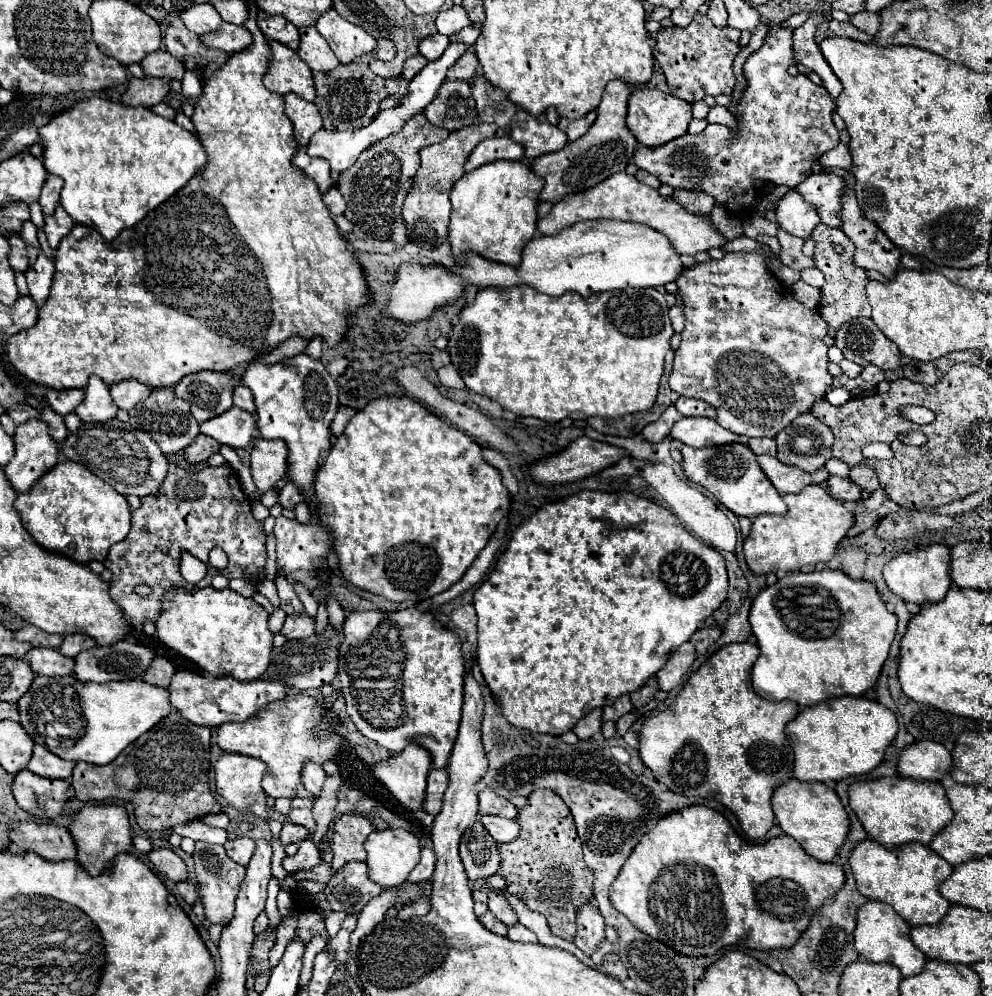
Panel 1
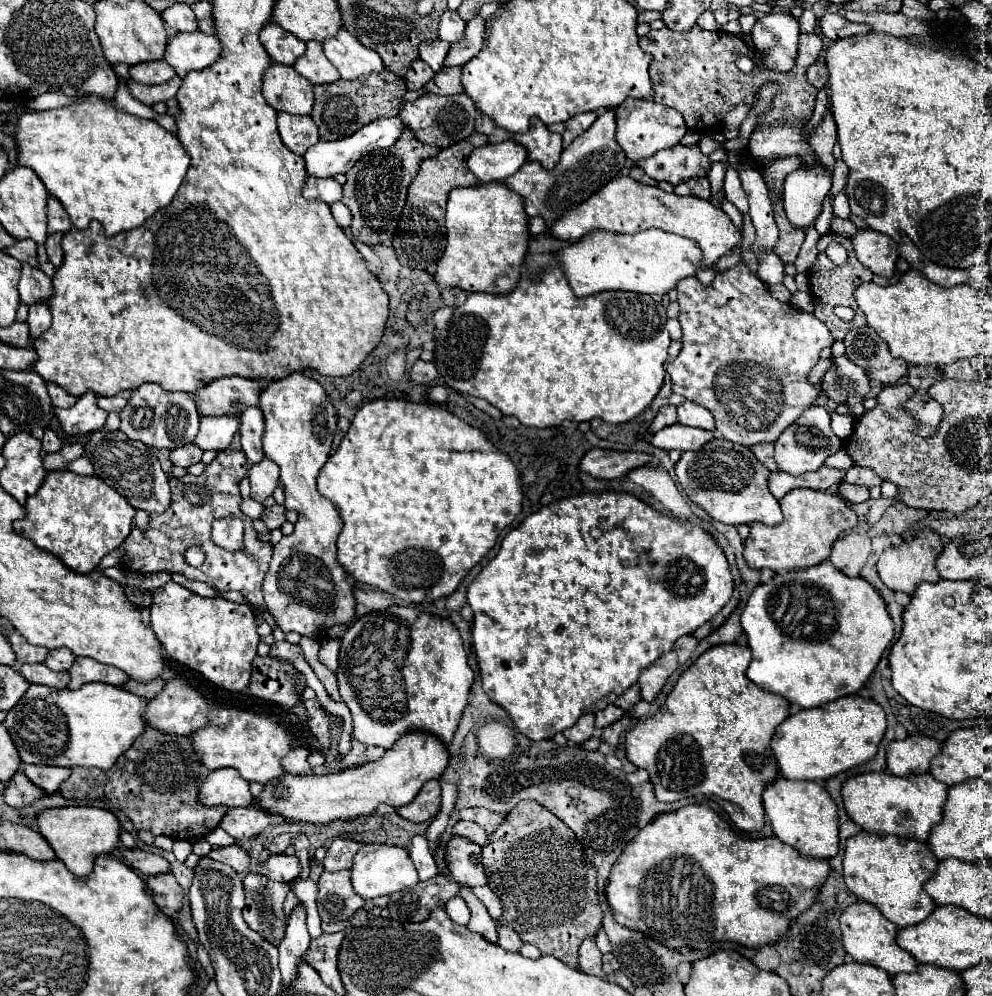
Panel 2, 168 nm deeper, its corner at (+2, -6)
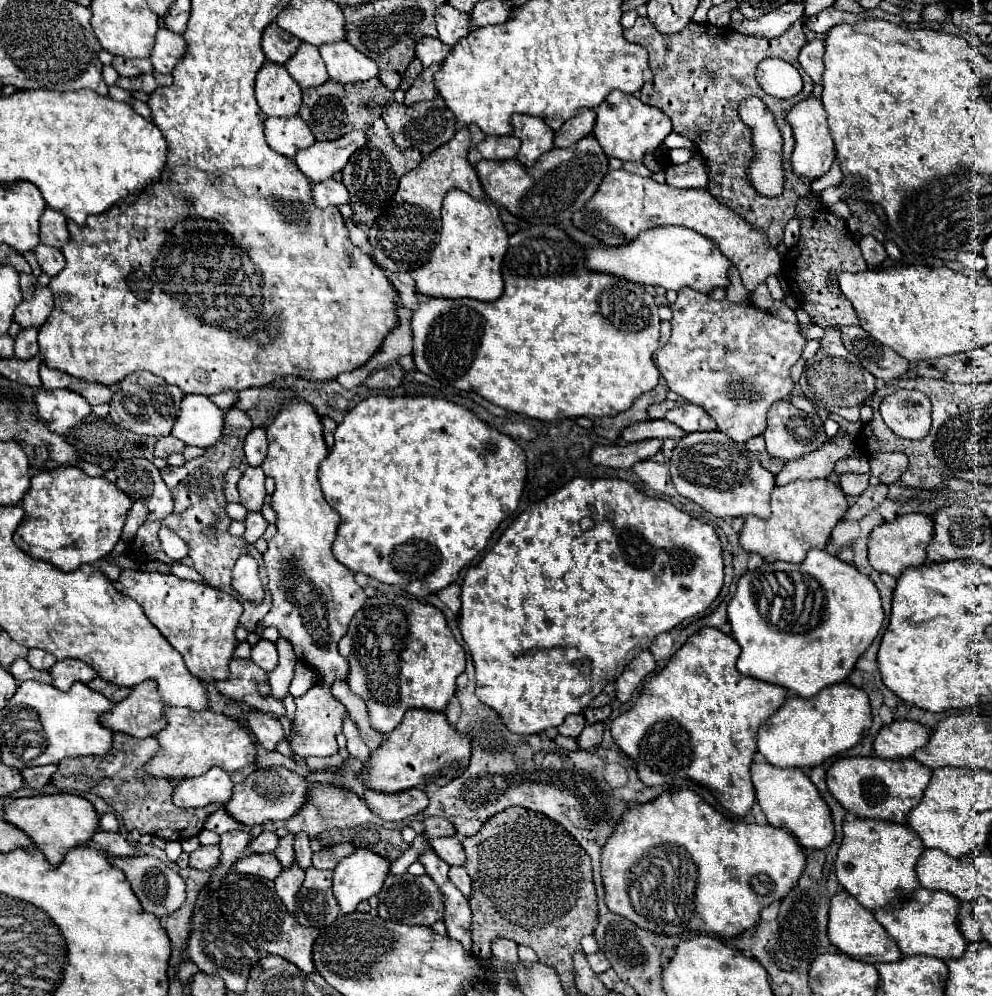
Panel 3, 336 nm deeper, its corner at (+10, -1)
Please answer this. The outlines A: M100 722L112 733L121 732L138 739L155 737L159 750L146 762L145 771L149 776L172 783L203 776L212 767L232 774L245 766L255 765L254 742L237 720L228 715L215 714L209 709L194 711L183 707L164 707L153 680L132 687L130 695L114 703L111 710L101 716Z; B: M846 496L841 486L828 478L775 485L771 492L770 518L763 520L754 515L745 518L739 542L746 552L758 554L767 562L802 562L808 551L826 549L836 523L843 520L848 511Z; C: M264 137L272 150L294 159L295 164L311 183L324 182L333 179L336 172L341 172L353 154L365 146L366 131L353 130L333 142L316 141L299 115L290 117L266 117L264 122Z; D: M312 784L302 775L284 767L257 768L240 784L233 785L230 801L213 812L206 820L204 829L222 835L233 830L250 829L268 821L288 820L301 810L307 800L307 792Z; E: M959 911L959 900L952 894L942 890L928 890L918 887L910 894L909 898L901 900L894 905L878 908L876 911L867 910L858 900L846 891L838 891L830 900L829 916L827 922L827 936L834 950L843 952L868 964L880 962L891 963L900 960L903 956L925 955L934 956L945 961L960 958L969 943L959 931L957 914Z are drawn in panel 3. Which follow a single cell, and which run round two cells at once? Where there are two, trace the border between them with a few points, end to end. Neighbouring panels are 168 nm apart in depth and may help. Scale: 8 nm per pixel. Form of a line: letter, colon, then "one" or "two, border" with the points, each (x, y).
A: two, border (165, 707), (162, 713), (165, 724), (156, 736)
B: one
C: two, border (317, 141), (300, 149), (293, 158)
D: two, border (222, 806), (233, 817), (245, 828)
E: two, border (873, 911), (875, 919), (894, 940), (903, 955)

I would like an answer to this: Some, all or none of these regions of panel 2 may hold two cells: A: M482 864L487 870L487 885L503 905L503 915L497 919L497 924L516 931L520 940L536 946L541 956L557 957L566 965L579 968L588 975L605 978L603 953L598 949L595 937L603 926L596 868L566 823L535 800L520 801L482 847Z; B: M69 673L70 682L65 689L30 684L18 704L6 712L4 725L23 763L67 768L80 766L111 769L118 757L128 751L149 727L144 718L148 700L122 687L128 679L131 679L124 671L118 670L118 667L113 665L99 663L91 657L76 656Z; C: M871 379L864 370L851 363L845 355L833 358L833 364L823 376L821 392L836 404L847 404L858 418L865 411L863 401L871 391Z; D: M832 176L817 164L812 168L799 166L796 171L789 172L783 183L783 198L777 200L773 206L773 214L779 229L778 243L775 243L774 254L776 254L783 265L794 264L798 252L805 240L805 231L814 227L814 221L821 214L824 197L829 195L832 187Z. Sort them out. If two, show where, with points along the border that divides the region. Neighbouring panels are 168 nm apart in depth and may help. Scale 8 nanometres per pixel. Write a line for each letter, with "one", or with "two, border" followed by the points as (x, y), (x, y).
A: two, border (594, 936), (590, 934), (579, 945), (577, 957), (579, 967)
B: two, border (121, 687), (109, 683), (86, 682), (75, 689), (67, 688)
C: one
D: two, border (782, 199), (783, 213), (787, 221), (795, 228), (804, 232)

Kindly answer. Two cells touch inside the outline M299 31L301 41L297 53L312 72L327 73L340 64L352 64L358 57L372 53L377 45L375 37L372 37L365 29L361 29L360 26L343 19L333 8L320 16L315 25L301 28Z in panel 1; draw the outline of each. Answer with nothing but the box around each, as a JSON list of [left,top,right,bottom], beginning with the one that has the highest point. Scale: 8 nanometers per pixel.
[[315,8,376,64],[297,25,341,73]]

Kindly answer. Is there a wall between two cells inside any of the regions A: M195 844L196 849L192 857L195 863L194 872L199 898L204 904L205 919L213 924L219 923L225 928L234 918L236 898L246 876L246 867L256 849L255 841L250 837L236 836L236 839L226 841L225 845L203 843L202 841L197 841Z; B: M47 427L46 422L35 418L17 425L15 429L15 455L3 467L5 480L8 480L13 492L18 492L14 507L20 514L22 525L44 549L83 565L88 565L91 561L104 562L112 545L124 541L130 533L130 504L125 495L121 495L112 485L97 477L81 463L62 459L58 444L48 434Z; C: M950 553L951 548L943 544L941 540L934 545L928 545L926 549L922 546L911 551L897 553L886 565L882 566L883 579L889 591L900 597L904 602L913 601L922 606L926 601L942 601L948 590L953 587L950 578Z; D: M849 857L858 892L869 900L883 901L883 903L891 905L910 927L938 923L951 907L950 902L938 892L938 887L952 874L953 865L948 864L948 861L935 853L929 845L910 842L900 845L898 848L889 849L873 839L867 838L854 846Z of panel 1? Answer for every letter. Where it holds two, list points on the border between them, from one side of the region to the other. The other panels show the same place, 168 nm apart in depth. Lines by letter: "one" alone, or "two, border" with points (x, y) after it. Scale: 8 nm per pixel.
A: two, border (223, 845), (224, 851), (235, 862), (245, 867)
B: two, border (61, 458), (26, 492), (18, 494)
C: one
D: one

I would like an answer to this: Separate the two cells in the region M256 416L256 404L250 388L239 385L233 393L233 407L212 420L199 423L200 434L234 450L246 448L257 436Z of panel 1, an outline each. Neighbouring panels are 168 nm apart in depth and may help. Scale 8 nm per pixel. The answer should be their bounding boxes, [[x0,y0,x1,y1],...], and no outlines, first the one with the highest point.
[[233,385,257,416],[199,406,257,449]]

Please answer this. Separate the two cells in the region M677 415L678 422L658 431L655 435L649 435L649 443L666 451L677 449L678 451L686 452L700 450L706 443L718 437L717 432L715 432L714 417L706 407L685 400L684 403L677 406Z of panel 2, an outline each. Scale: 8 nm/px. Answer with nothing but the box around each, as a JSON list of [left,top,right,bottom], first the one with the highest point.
[[677,400,715,431],[648,423,717,452]]

